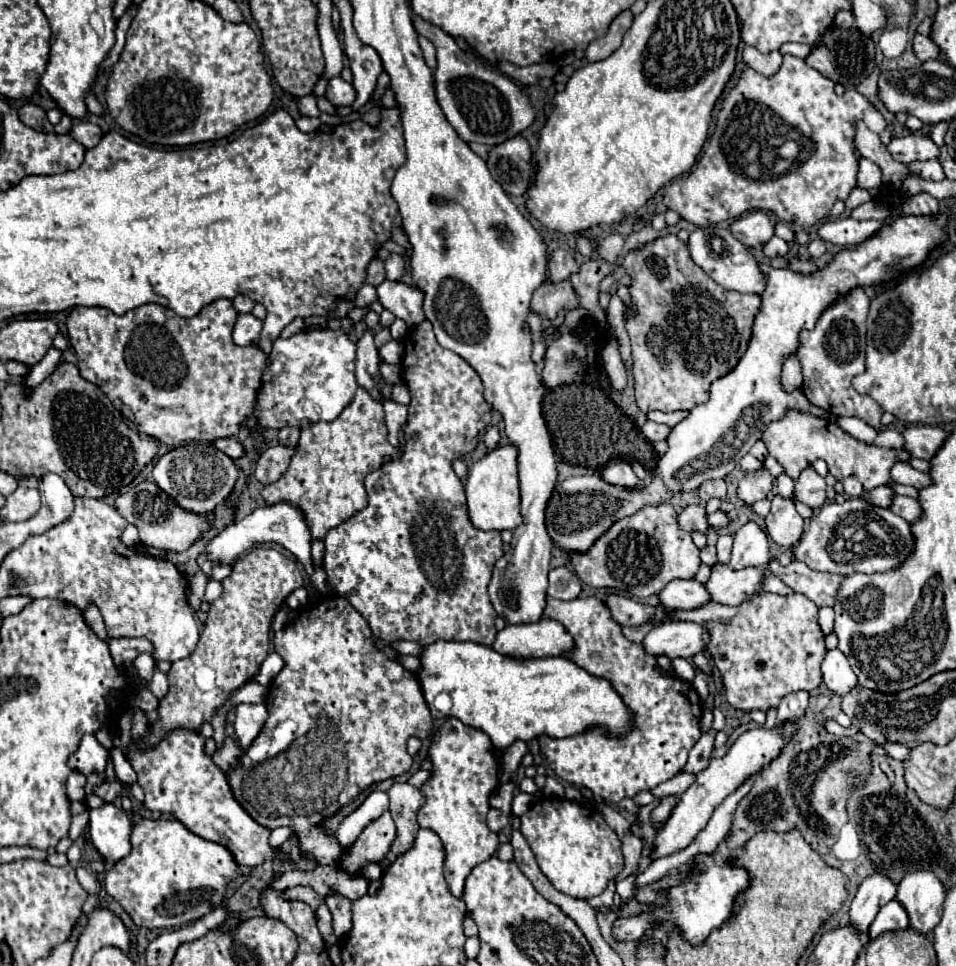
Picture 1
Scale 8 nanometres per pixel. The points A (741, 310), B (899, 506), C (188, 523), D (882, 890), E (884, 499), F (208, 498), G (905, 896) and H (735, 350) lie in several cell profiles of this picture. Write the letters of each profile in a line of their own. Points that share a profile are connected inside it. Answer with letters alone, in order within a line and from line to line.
A H
B
C
D
E
F
G

